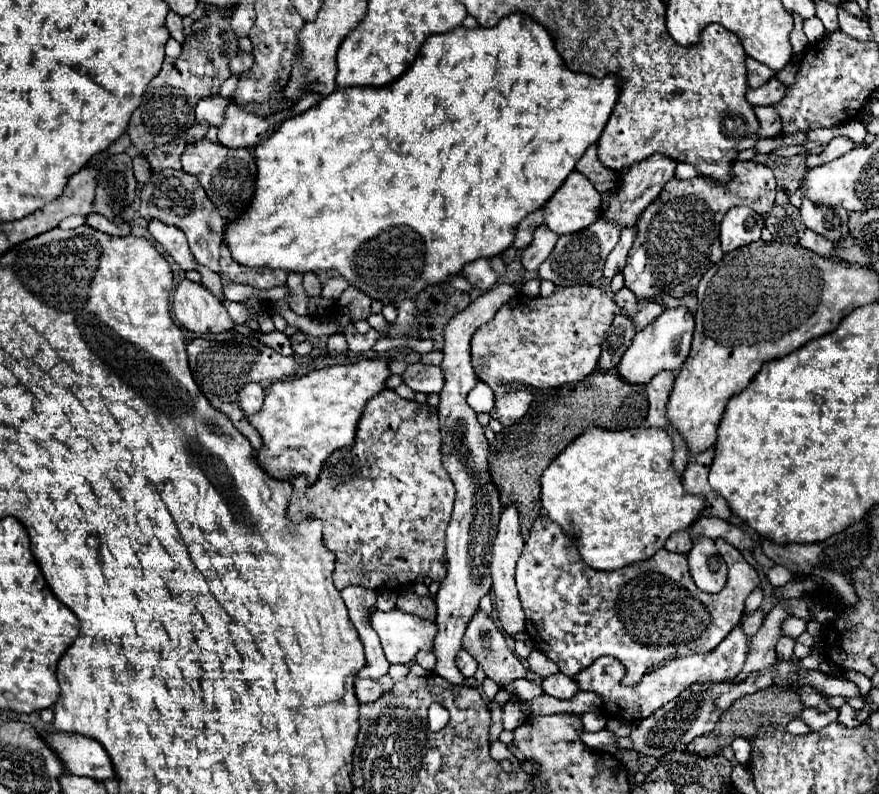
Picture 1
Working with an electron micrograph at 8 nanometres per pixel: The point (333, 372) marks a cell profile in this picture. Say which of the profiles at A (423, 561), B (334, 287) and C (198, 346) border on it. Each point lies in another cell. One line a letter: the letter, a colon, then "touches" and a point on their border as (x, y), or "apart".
A: touches (339, 447)
B: apart
C: touches (256, 431)

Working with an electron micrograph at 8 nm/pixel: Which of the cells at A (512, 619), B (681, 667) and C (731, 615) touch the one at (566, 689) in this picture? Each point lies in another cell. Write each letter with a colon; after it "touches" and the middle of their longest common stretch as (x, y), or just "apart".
A: apart
B: touches (576, 683)
C: touches (566, 674)

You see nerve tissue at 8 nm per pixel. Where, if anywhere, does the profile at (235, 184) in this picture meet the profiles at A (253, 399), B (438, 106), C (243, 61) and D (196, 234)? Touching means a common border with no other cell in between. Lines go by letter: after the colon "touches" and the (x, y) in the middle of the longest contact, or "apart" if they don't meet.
A: apart
B: touches (254, 187)
C: apart
D: touches (205, 192)

